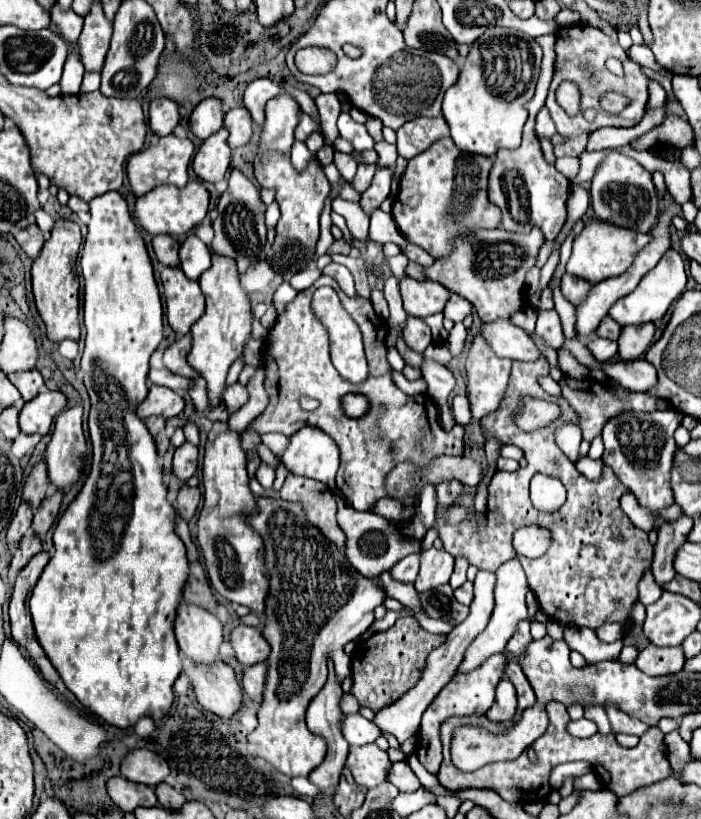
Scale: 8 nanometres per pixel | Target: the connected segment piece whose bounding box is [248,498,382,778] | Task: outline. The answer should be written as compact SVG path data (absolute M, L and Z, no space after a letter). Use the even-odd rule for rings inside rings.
M258 498L260 512L250 516L250 526L262 536L266 546L266 566L270 570L270 594L266 598L266 626L264 638L272 646L268 658L270 670L266 676L266 694L258 710L258 728L248 736L248 742L258 744L258 756L272 764L288 778L308 776L326 754L326 742L306 728L304 714L310 700L322 690L328 678L328 658L334 660L336 676L342 682L350 676L350 656L344 654L344 646L362 636L374 622L374 608L382 606L380 578L364 578L354 570L340 552L340 548L324 538L324 534L306 520L306 514L298 502L286 502L282 498Z

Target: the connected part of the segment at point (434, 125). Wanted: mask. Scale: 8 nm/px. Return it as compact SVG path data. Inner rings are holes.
M442 116L414 118L398 130L398 154L410 160L446 136L450 136L450 132Z

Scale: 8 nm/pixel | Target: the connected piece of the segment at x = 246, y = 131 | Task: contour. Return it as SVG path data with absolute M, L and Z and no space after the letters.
M232 108L232 110L228 110L226 116L224 116L224 128L230 132L228 146L232 150L248 144L248 140L252 136L250 112L246 108Z

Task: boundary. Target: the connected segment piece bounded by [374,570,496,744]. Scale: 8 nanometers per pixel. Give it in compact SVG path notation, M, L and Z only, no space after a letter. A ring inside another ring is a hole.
M482 570L478 572L478 576L476 576L476 580L474 580L474 600L472 600L472 604L470 604L470 614L468 614L468 618L448 634L446 642L444 642L440 648L436 648L436 650L430 652L430 658L428 658L428 662L426 662L426 670L424 670L422 680L420 680L410 692L406 692L402 698L398 698L398 702L392 702L392 704L384 706L382 710L378 710L374 724L376 724L380 730L386 730L386 732L394 734L396 740L398 740L398 744L404 744L404 740L408 740L410 736L414 736L414 734L418 732L418 728L420 728L420 718L422 718L424 710L430 706L430 702L436 698L436 694L438 694L438 692L452 680L452 676L456 674L456 668L458 668L458 664L462 662L468 644L488 626L488 620L490 620L492 610L494 610L494 584L496 584L496 574L492 574L492 572L482 572Z

